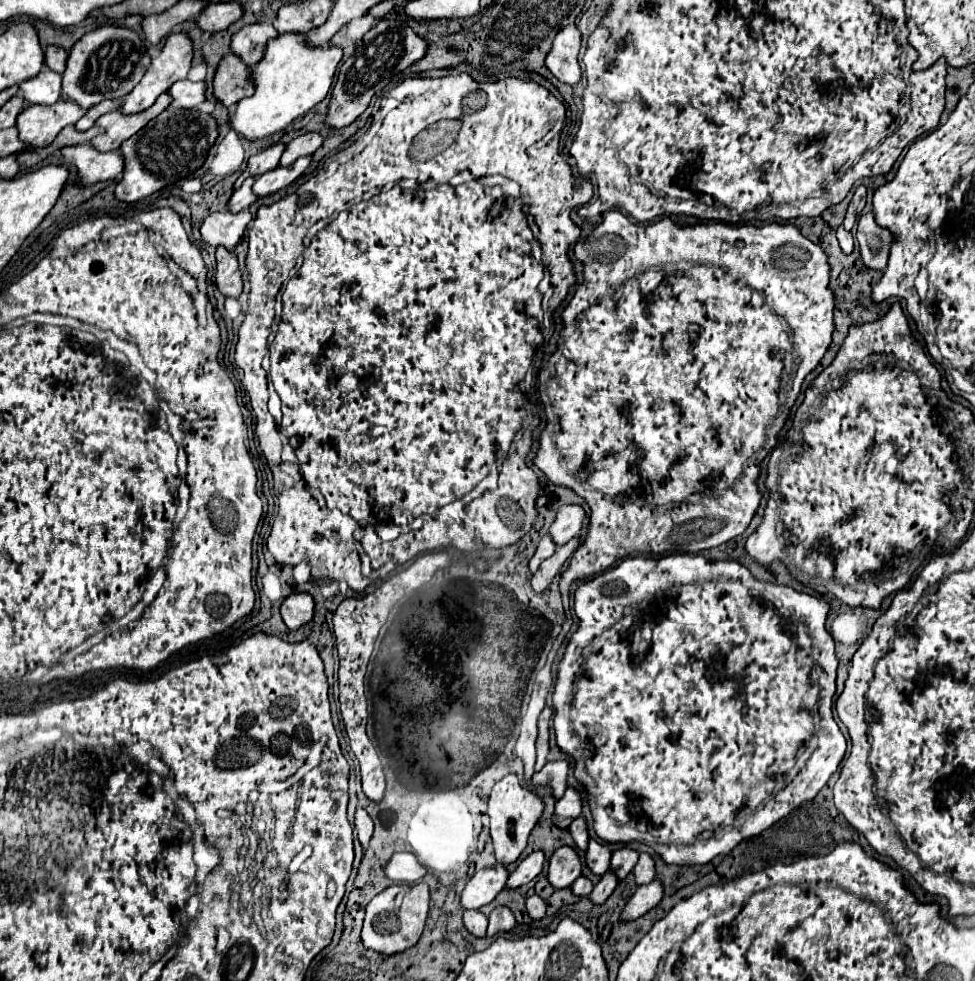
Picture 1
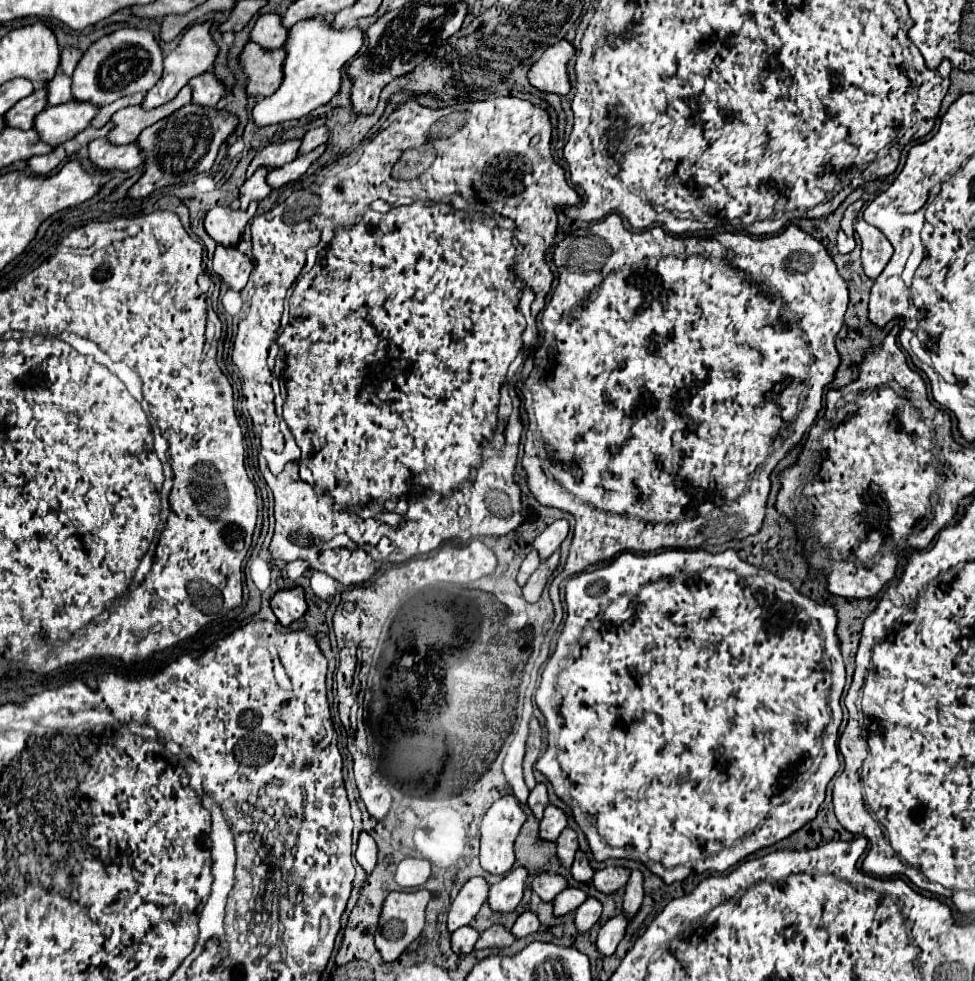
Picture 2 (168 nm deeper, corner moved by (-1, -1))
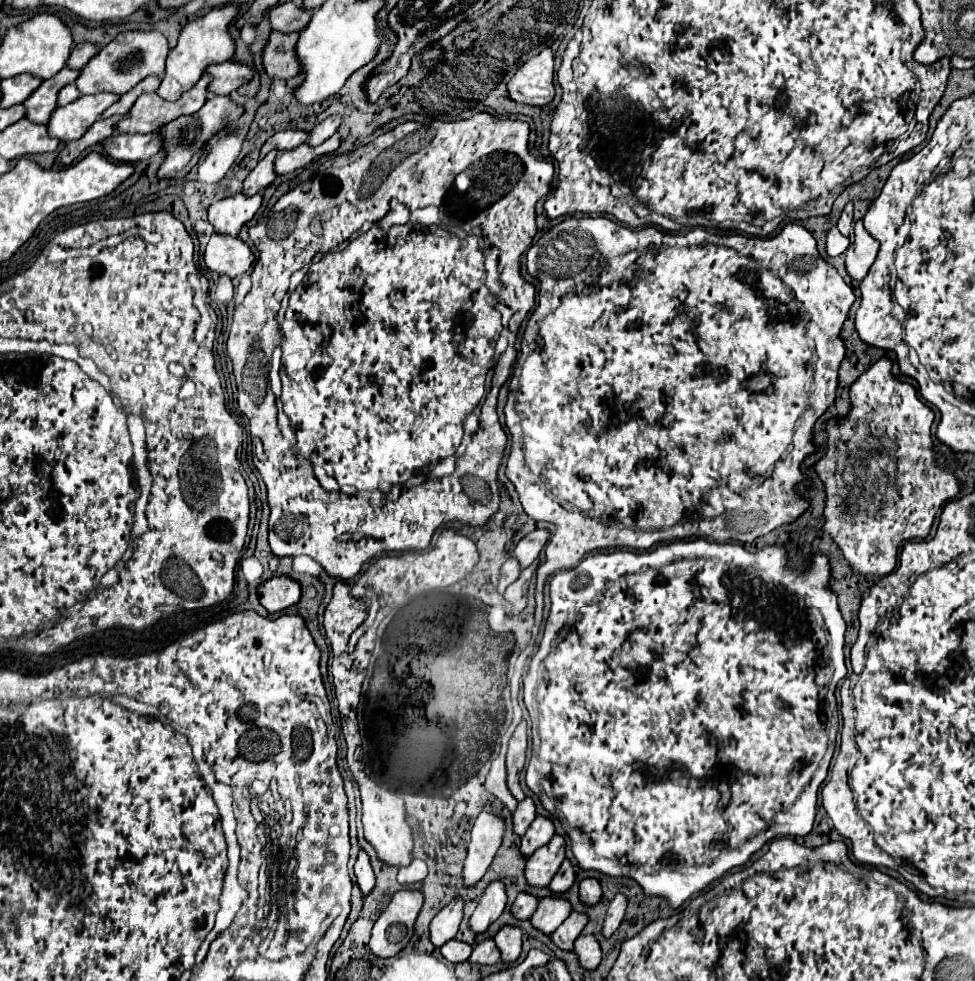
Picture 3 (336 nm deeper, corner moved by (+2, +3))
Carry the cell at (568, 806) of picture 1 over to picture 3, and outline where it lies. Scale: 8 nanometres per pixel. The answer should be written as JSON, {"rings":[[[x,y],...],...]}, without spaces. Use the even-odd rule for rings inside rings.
{"rings":[[[536,816],[536,820],[532,822],[532,826],[528,828],[528,832],[522,836],[522,846],[520,852],[524,852],[524,856],[534,854],[538,848],[546,846],[550,842],[550,838],[554,836],[554,822],[546,816]]]}

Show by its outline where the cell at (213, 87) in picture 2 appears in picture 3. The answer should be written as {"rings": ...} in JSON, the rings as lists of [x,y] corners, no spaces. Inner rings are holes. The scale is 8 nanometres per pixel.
{"rings":[[[224,62],[224,64],[214,64],[204,70],[212,78],[208,84],[208,94],[218,94],[218,96],[228,96],[230,92],[238,90],[242,84],[246,84],[252,78],[250,68],[238,62]]]}

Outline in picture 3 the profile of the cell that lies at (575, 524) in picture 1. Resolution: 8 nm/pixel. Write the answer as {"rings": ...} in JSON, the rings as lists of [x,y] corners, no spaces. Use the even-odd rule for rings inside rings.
{"rings":[[[540,528],[540,530],[530,532],[528,536],[524,536],[524,538],[518,542],[518,546],[516,546],[516,550],[514,550],[514,556],[520,560],[520,566],[522,566],[522,568],[526,568],[526,566],[530,566],[534,560],[538,560],[538,554],[542,552],[542,548],[544,548],[546,542],[548,542],[548,536],[550,536],[550,532],[544,530],[544,528]]]}

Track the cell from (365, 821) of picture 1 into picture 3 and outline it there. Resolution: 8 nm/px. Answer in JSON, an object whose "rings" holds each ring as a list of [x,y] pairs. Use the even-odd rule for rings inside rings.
{"rings":[[[360,848],[358,858],[354,862],[354,874],[356,874],[356,880],[358,880],[362,894],[368,894],[374,888],[374,872],[370,866],[370,856],[362,848]]]}

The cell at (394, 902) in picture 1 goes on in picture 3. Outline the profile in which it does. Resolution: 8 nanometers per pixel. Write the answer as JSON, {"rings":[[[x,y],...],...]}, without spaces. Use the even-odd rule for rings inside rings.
{"rings":[[[400,890],[392,896],[388,908],[380,914],[372,928],[370,950],[378,958],[398,954],[414,934],[414,922],[422,908],[420,890]]]}

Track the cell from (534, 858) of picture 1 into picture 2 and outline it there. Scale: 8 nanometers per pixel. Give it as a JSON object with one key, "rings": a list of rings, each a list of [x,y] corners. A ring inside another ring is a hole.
{"rings":[[[513,868],[509,874],[505,874],[505,878],[501,882],[493,884],[489,890],[489,898],[487,898],[489,908],[493,912],[501,912],[501,914],[513,912],[523,898],[525,878],[527,878],[525,868]]]}

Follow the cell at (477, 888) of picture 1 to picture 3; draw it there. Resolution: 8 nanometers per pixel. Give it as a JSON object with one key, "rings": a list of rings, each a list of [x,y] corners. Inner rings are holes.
{"rings":[[[454,898],[452,904],[446,904],[430,924],[430,940],[434,946],[442,946],[444,942],[452,940],[458,932],[458,926],[464,916],[464,900]]]}

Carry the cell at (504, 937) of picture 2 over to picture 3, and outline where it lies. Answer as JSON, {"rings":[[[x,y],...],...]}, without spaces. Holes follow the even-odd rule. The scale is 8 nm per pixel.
{"rings":[[[486,938],[474,946],[470,962],[476,964],[496,964],[500,960],[500,950],[492,938]]]}

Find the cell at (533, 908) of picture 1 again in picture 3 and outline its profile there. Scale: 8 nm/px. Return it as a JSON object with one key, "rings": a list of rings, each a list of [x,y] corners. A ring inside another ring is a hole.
{"rings":[[[504,926],[496,936],[496,946],[502,952],[504,962],[514,962],[522,950],[522,928],[518,926]]]}

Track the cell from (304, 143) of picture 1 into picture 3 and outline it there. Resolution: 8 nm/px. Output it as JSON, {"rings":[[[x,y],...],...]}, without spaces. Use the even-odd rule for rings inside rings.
{"rings":[[[330,116],[330,118],[326,118],[324,122],[316,124],[316,126],[310,130],[308,144],[310,144],[310,146],[318,146],[318,144],[322,144],[326,138],[330,138],[330,136],[338,130],[340,122],[342,122],[340,116]]]}

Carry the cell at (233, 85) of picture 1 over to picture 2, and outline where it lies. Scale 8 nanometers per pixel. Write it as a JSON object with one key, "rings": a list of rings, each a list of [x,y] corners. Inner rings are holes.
{"rings":[[[249,42],[241,52],[241,66],[249,76],[247,94],[255,94],[257,98],[271,96],[275,88],[279,88],[279,80],[283,80],[283,48],[265,50],[255,42]]]}

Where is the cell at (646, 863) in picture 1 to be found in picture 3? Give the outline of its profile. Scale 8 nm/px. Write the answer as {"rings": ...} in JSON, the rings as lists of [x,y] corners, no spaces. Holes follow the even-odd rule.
{"rings":[[[616,894],[608,906],[608,914],[606,914],[604,930],[602,930],[604,936],[610,936],[620,926],[620,922],[624,920],[624,914],[626,914],[626,906],[628,906],[628,898],[624,894]]]}

